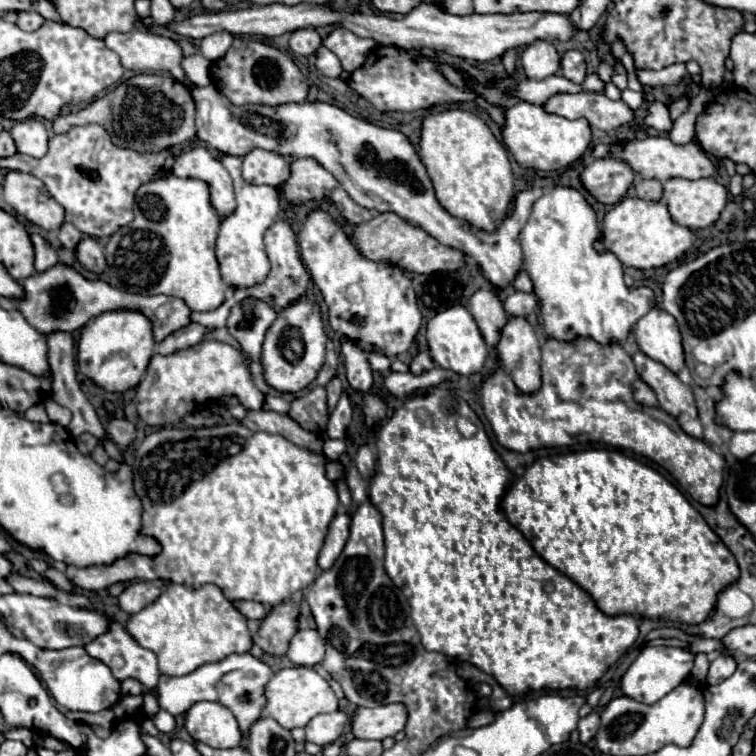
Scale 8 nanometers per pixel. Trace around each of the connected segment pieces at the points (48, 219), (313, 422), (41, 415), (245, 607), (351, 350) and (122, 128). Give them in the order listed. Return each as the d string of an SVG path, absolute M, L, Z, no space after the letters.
M7 172L3 182L3 198L17 214L27 218L29 222L45 228L45 230L57 230L63 224L65 210L63 206L53 200L53 204L41 204L43 202L45 184L23 172Z
M317 386L309 394L295 398L291 404L289 416L309 432L315 432L321 436L325 432L327 418L329 418L327 404L325 404L325 388Z
M37 404L35 408L29 408L23 416L25 416L25 420L31 420L31 422L49 422L43 404Z
M245 600L245 602L239 602L239 612L247 618L263 618L265 606L259 602L253 602L253 600Z
M351 340L341 344L341 354L345 356L347 366L347 380L351 392L365 392L373 384L373 372L367 362L367 354L361 348L355 348Z
M137 74L121 82L113 92L91 102L87 108L57 116L53 120L53 132L65 134L73 126L87 124L103 126L121 148L131 148L141 154L161 152L195 138L195 104L191 90L179 80L161 74Z

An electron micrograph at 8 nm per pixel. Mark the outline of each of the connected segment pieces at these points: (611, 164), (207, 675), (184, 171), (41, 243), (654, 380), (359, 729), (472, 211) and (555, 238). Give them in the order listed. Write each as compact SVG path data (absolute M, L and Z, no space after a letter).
M611 156L587 164L587 192L601 204L617 204L625 196L633 178L635 174L631 168Z
M249 652L231 654L231 656L223 658L221 662L203 664L201 668L197 668L195 672L191 672L187 676L179 676L179 678L161 676L159 686L157 686L159 706L161 706L161 710L167 710L169 714L177 716L177 714L185 714L195 702L201 702L201 700L221 702L237 718L239 730L243 734L241 746L245 746L249 728L263 716L263 708L267 704L265 702L265 684L271 680L271 676L273 676L273 670L265 662L255 658L253 654L249 654Z
M193 148L183 152L173 164L173 174L179 178L197 178L207 182L211 192L211 206L217 210L219 218L227 218L235 210L231 176L223 168L221 160L207 148Z
M31 234L31 242L35 248L35 270L37 272L45 272L47 268L55 266L59 262L55 248L39 234Z
M637 352L633 362L639 378L651 386L651 390L657 394L659 406L667 414L677 418L685 412L691 418L697 418L697 404L691 386L683 384L669 368L663 368L663 364L651 360L643 352Z
M387 704L377 708L355 708L351 732L363 740L383 740L405 728L407 710L403 704Z
M467 110L429 114L423 120L419 156L433 182L439 204L451 216L465 220L483 232L493 232L501 226L515 196L515 178L507 148L481 118Z
M555 186L551 192L545 192L535 204L521 232L521 246L523 246L523 270L529 274L533 282L533 292L539 300L541 308L541 322L547 336L563 342L571 342L577 336L591 338L599 344L623 342L635 322L645 316L649 310L657 306L655 292L646 286L627 288L623 282L623 266L615 254L605 252L599 254L593 248L593 242L599 238L597 216L587 200L575 190L567 186Z

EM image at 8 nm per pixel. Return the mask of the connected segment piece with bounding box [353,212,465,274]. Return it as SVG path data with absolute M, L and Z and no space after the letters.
M391 212L377 214L373 220L357 224L353 230L353 242L357 242L357 248L363 258L373 260L373 262L395 264L395 266L399 266L407 272L415 272L415 274L457 270L465 264L463 252L439 244L427 232L423 232L421 228L415 228L413 224L407 224L403 218L399 218Z

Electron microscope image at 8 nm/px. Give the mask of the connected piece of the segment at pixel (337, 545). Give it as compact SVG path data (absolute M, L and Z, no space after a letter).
M339 512L331 520L325 544L319 552L321 568L331 568L331 564L335 562L335 556L339 556L339 552L343 550L343 544L347 542L347 536L349 536L349 524L351 524L351 516L347 512Z

